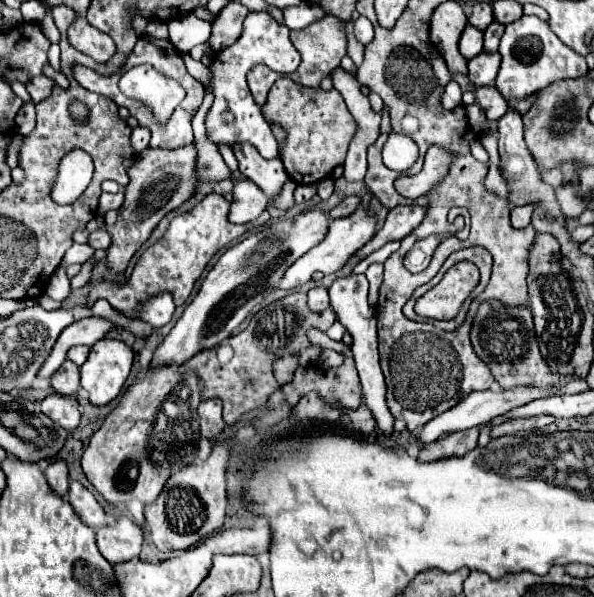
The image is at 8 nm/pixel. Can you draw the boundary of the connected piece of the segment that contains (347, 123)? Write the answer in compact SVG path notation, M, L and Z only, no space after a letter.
M279 78L273 84L263 114L267 120L277 122L287 130L287 142L279 146L279 152L283 156L283 166L295 184L311 184L327 178L335 166L343 164L349 142L357 134L357 122L337 90L313 90L299 86L289 78Z

